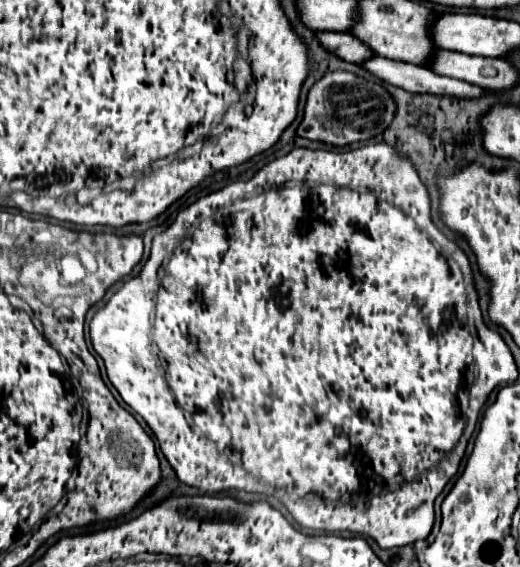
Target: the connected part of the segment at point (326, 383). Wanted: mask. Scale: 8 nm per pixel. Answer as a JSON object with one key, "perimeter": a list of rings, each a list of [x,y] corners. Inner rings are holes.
{"perimeter":[[[386,143],[364,145],[348,153],[292,149],[286,157],[268,163],[250,181],[232,183],[180,211],[176,221],[154,237],[152,255],[142,273],[128,279],[120,291],[98,309],[90,323],[90,339],[94,351],[104,359],[110,383],[154,431],[164,457],[180,481],[198,487],[204,493],[246,489],[264,493],[266,497],[274,495],[303,528],[326,533],[350,531],[372,537],[382,549],[392,549],[428,537],[434,523],[434,499],[458,471],[462,457],[448,455],[454,451],[454,445],[460,441],[466,427],[466,421],[462,423],[462,419],[458,419],[458,403],[468,401],[472,371],[476,381],[476,359],[472,357],[474,339],[480,335],[486,355],[496,355],[502,349],[494,343],[494,337],[502,337],[496,331],[490,331],[482,319],[476,321],[476,329],[468,325],[472,287],[478,295],[470,261],[456,243],[446,239],[432,223],[428,191],[416,169],[412,169],[410,159],[400,157]]]}

